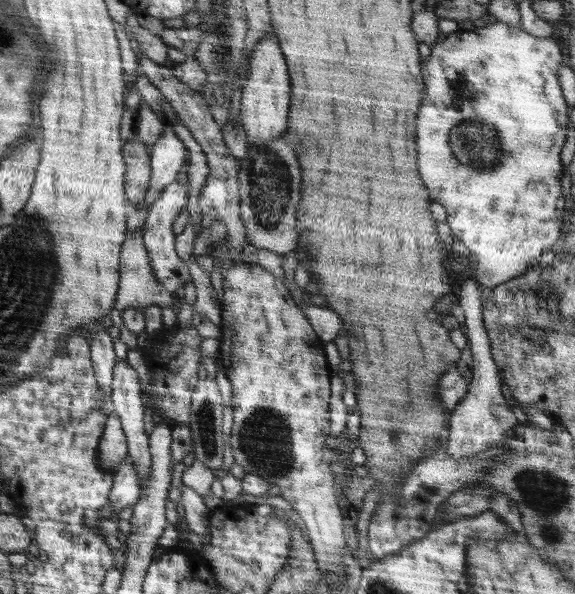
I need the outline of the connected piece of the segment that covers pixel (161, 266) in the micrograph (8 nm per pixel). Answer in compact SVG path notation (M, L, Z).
M189 179L184 183L176 180L165 186L159 199L149 207L150 211L143 228L143 240L145 241L146 249L149 251L152 271L156 279L162 284L162 287L170 293L191 280L187 263L180 261L180 258L177 256L175 250L176 236L172 231L173 221L180 213L180 210L184 208L184 205L188 203L188 184Z

